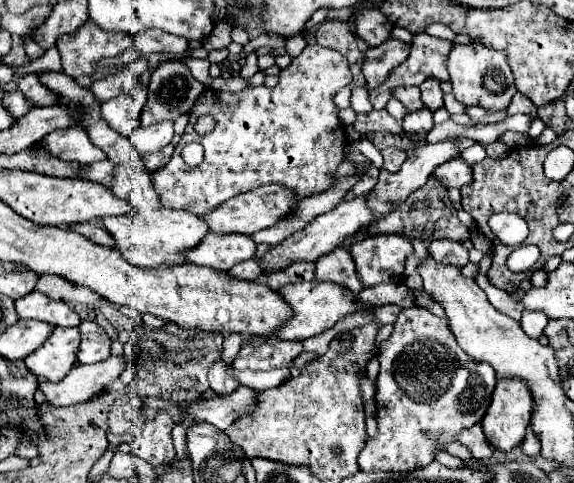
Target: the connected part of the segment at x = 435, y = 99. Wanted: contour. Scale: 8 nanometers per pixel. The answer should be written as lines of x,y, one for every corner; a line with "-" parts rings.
426,79
422,85
420,85
420,89
422,89
422,101
426,103
426,107
430,109
430,111
436,111
436,109
440,109
442,105
444,105
444,93
442,93
442,89
440,89
440,81
438,79

